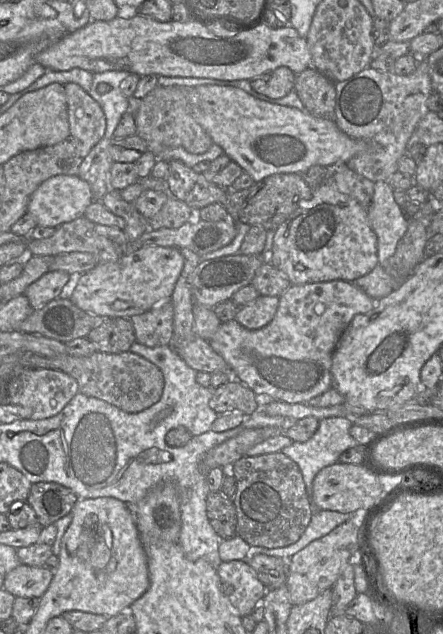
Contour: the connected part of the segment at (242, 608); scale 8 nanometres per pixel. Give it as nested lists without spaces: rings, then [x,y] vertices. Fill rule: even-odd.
[[[222,562],[217,568],[217,573],[222,583],[222,591],[223,585],[234,586],[234,591],[228,597],[232,604],[231,612],[240,617],[251,615],[255,606],[262,602],[266,587],[257,578],[248,562]]]

